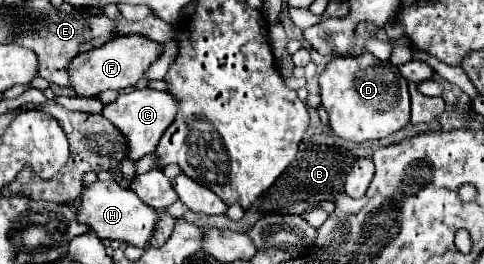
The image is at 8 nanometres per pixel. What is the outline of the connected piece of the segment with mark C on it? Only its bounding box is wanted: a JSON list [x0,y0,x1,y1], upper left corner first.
[101,89,177,161]

